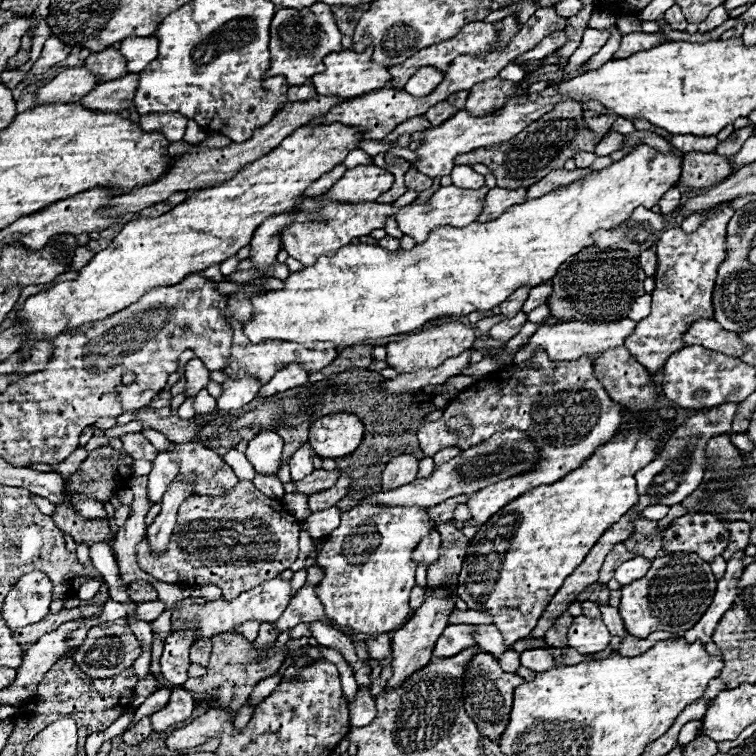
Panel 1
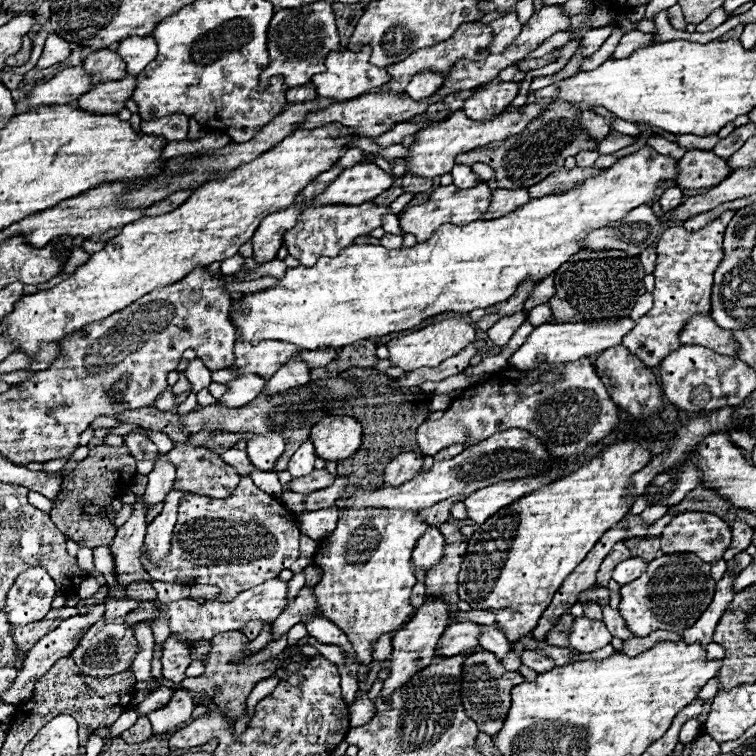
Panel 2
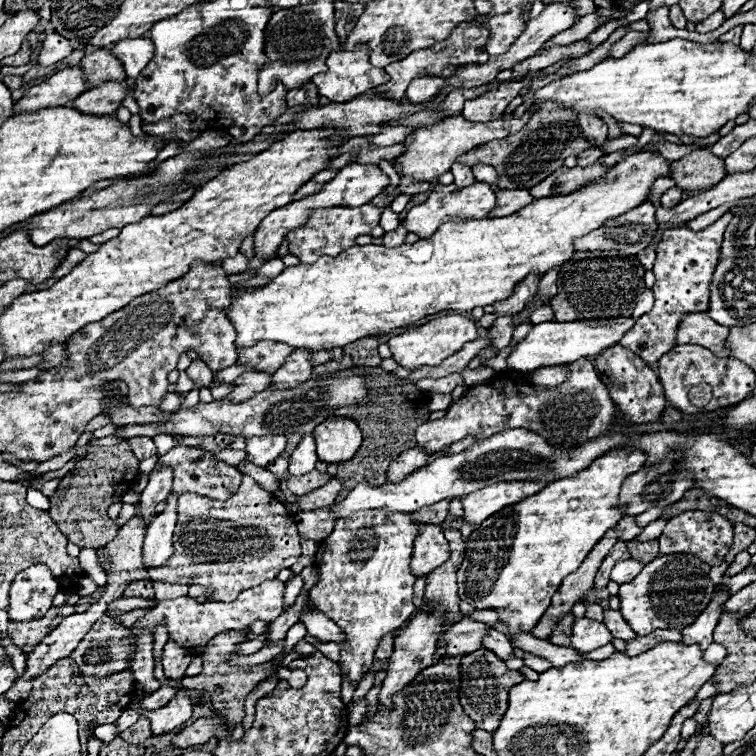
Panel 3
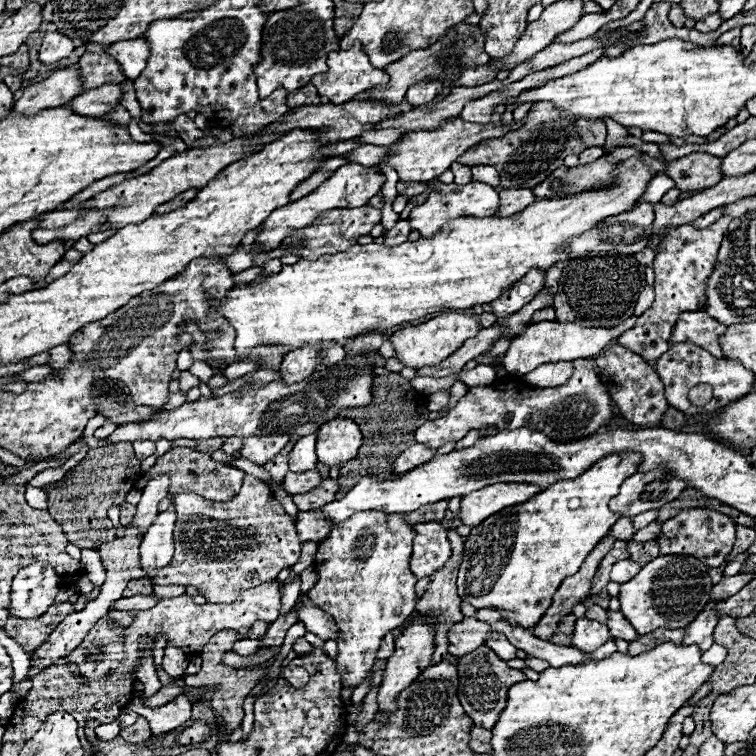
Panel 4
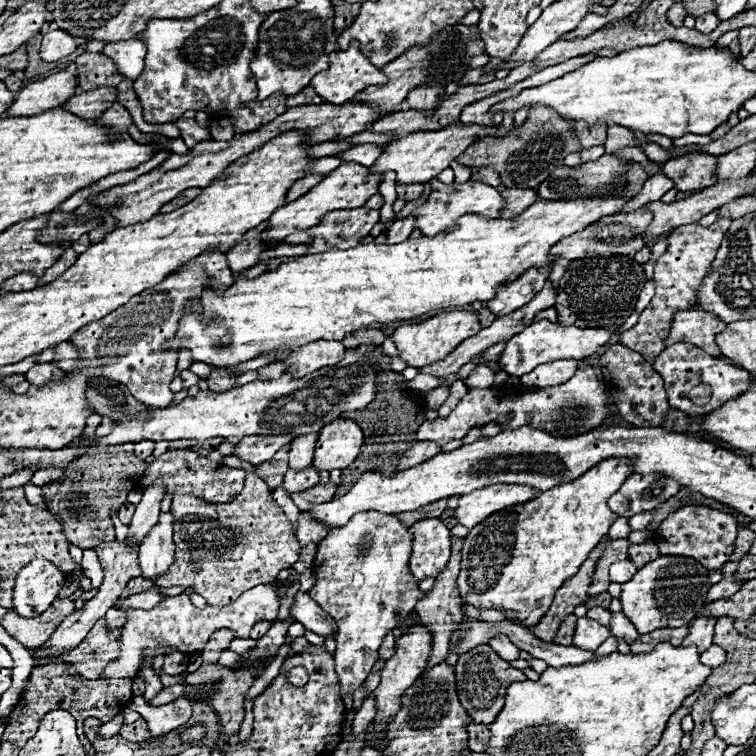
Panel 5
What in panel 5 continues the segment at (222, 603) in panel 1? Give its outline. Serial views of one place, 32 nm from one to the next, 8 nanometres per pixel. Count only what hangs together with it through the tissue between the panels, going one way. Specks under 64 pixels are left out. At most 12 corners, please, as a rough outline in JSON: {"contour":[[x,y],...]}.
{"contour":[[276,586],[226,606],[188,594],[124,610],[122,654],[102,678],[134,678],[158,648],[200,654],[222,628],[248,638],[276,620]]}

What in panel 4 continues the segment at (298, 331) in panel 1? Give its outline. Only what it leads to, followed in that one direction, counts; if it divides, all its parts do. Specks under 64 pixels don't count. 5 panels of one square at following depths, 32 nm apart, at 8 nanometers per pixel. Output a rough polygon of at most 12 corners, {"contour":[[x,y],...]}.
{"contour":[[666,160],[508,218],[298,260],[216,310],[236,360],[498,300]]}

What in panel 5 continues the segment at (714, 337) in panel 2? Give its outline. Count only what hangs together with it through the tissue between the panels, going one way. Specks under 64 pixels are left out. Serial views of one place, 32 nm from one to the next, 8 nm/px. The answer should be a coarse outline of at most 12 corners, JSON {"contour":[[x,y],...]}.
{"contour":[[700,308],[680,310],[666,346],[688,342],[722,356],[714,342],[726,324]]}

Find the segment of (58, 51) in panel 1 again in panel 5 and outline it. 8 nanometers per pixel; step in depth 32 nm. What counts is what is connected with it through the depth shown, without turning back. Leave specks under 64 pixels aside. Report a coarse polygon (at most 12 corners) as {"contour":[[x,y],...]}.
{"contour":[[64,30],[46,32],[40,56],[44,62],[72,54],[78,44]]}

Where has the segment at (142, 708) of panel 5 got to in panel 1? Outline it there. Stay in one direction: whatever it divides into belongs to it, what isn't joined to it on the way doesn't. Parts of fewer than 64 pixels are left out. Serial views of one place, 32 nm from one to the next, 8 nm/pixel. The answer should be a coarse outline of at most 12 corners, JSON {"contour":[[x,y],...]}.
{"contour":[[174,688],[166,708],[152,714],[154,730],[188,720],[194,698]]}

